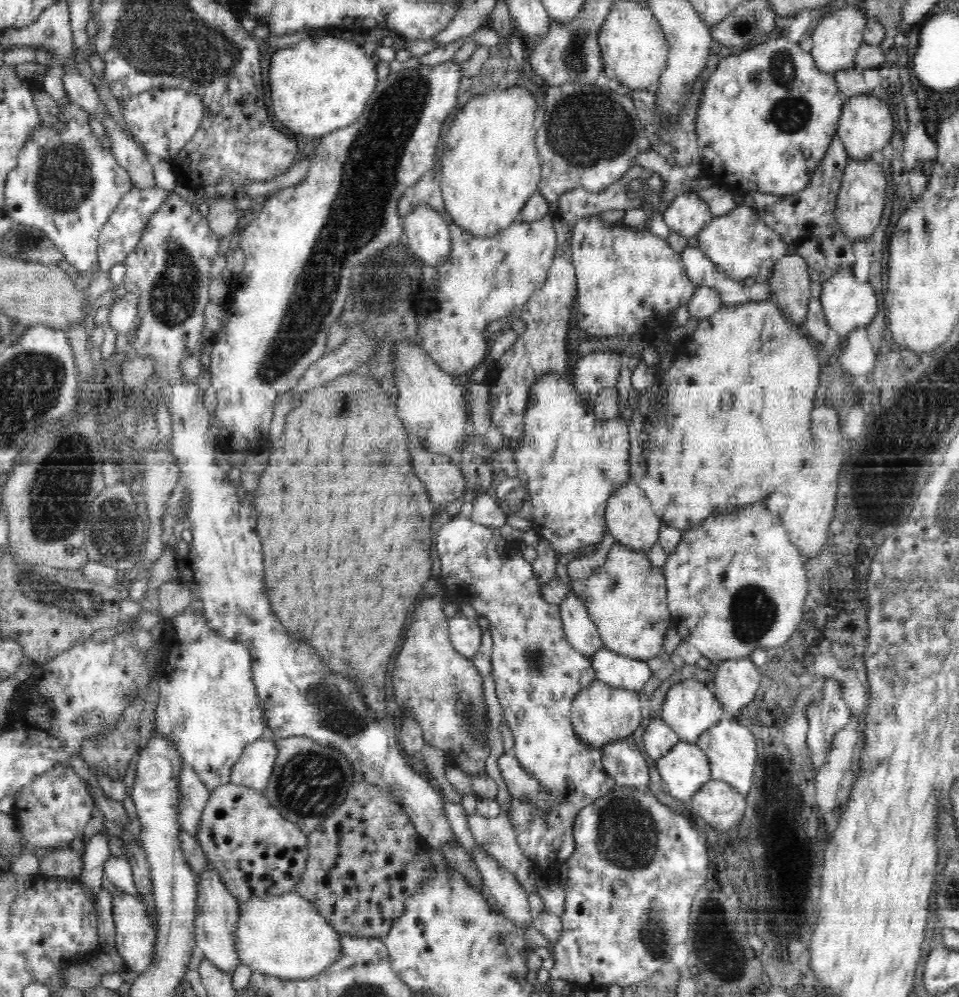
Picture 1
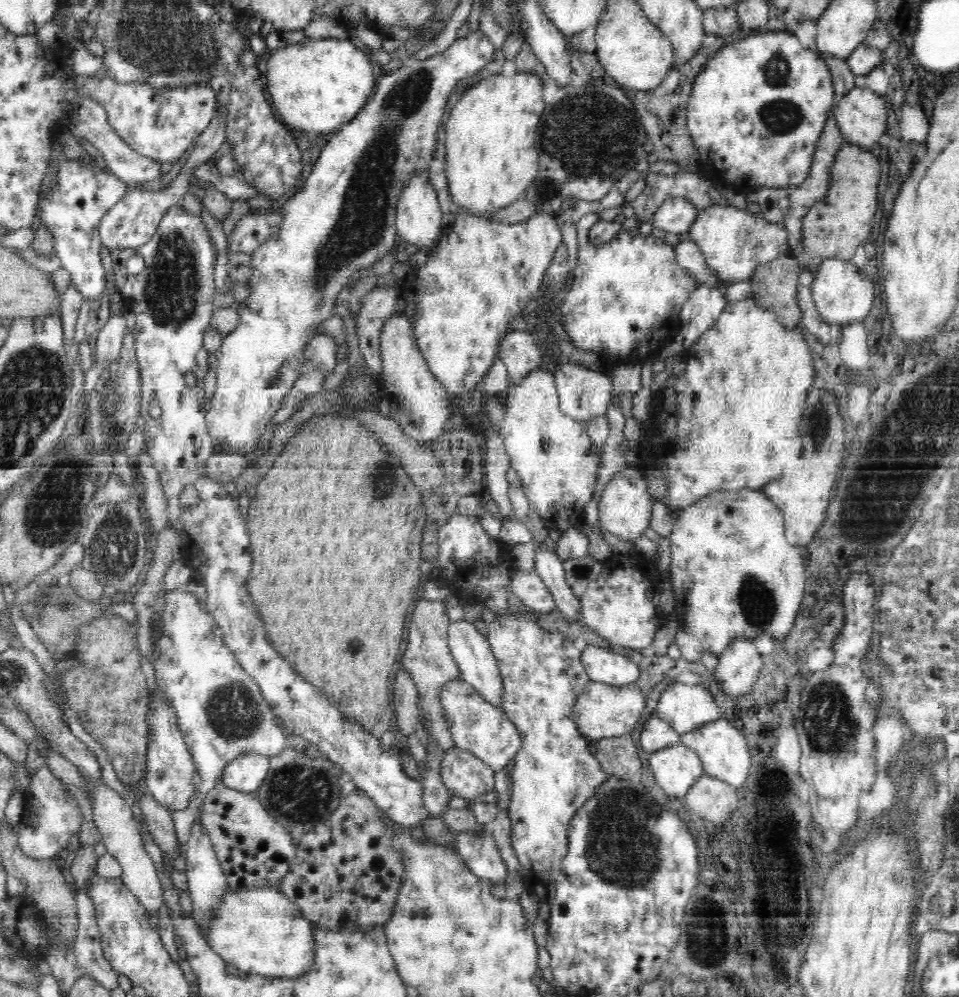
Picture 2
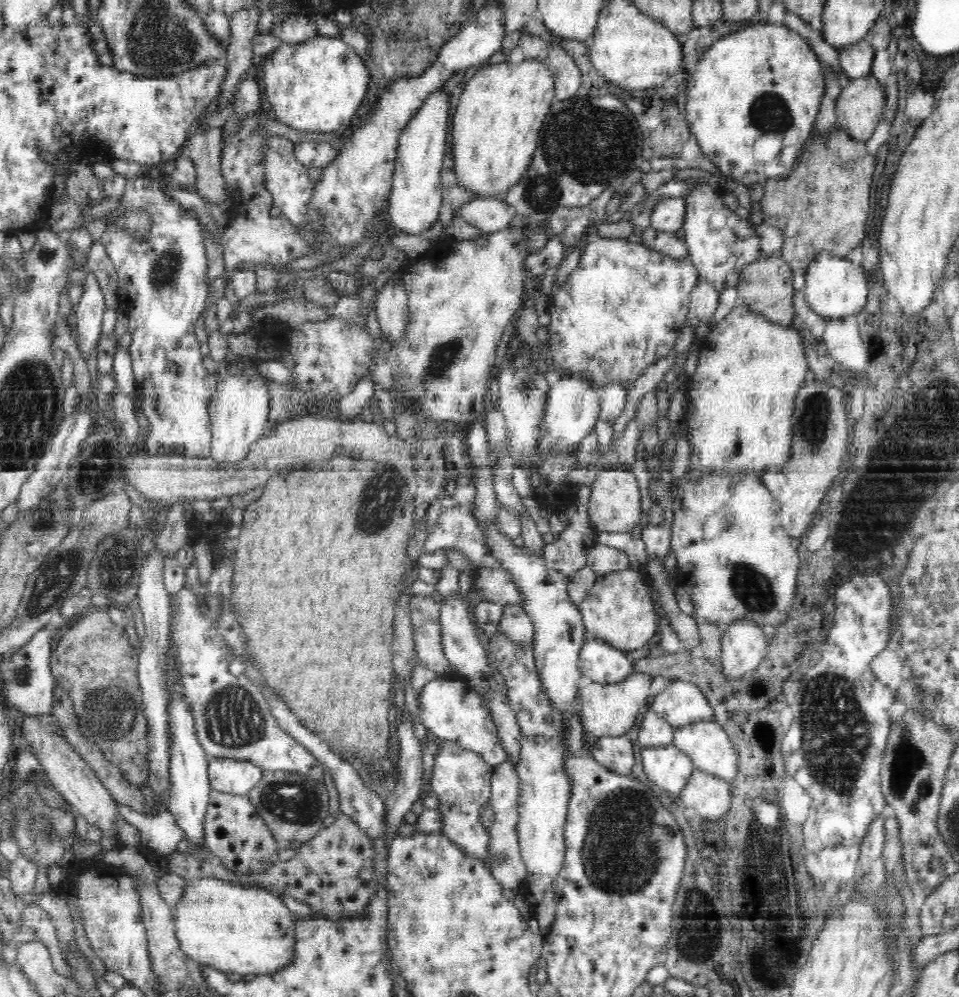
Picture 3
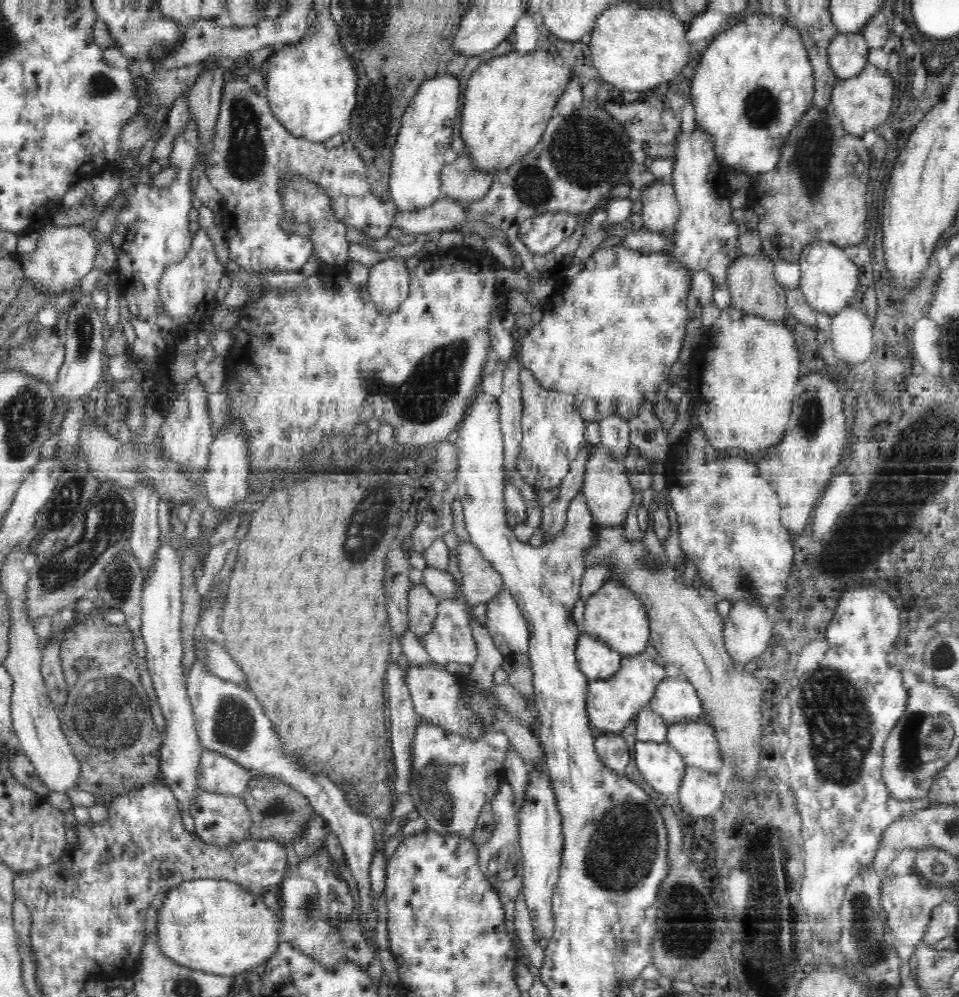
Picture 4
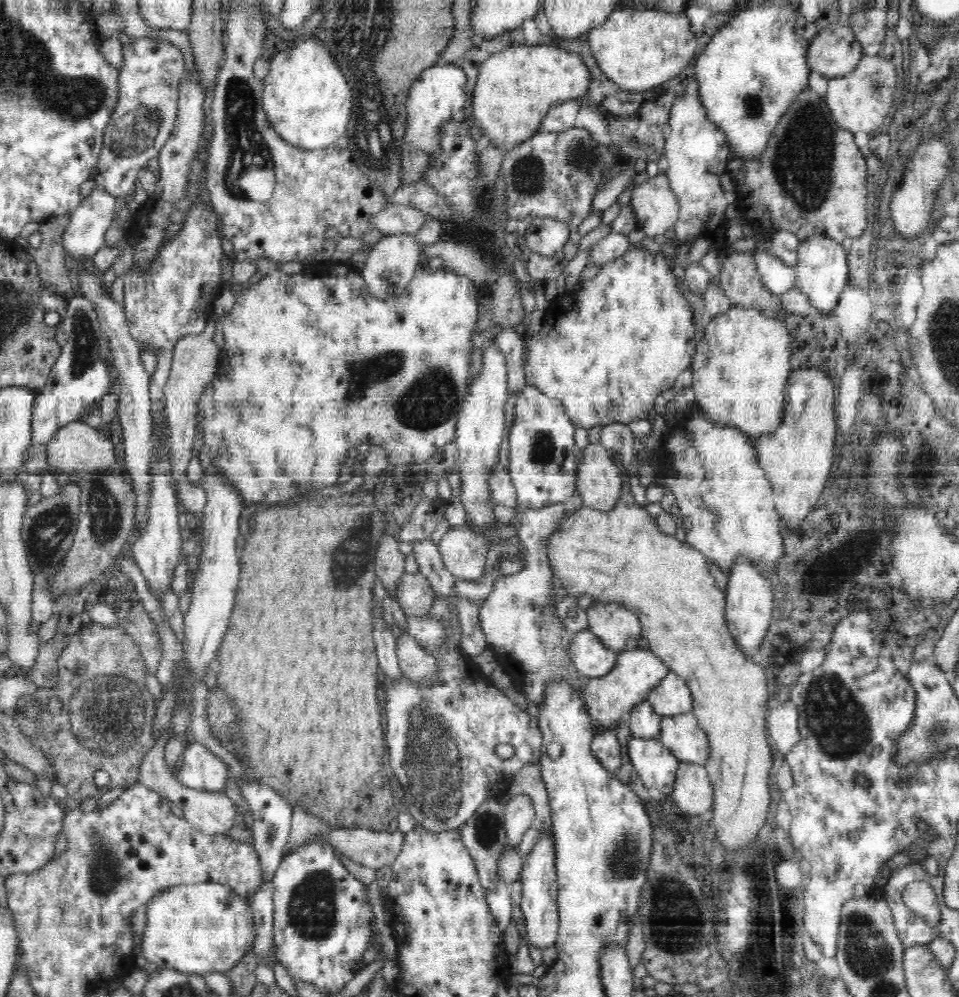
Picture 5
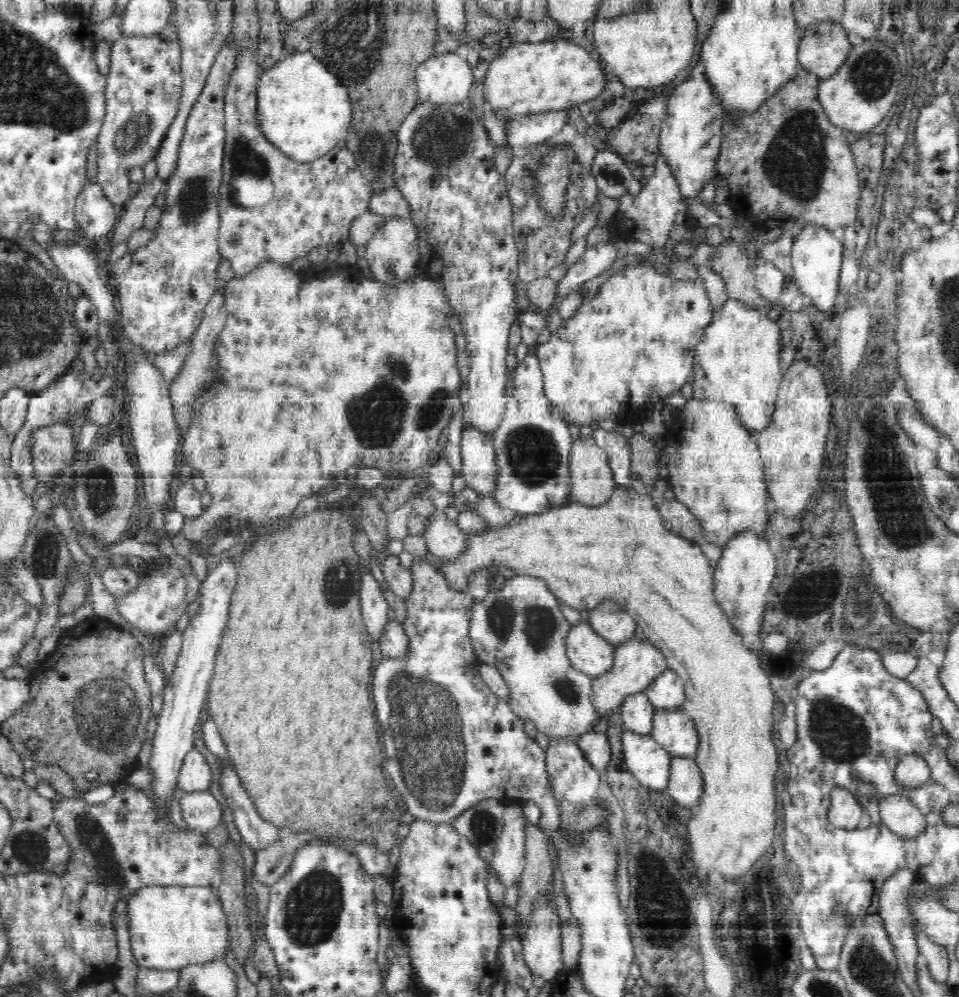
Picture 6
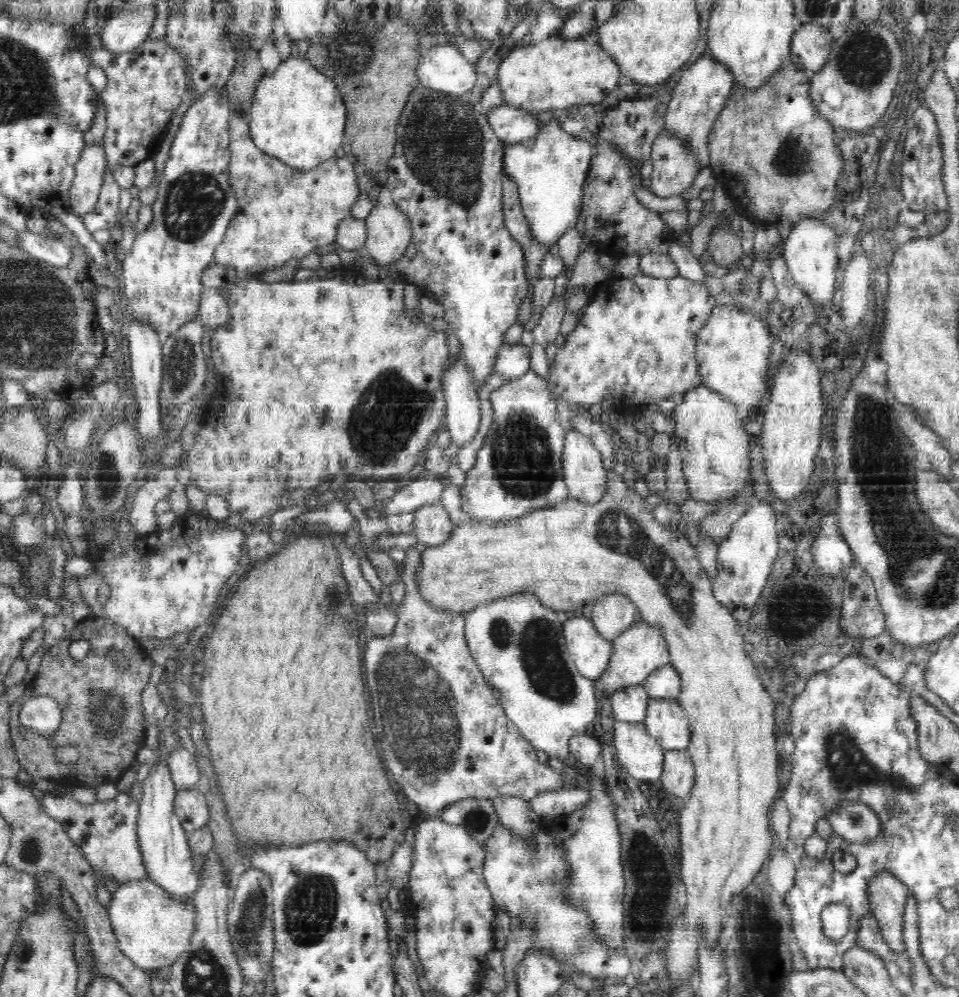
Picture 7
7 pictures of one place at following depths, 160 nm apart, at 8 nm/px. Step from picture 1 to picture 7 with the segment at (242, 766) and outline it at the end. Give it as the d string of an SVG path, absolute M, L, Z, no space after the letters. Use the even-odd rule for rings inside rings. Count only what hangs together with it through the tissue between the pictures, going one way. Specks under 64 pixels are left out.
M180 747L172 751L167 758L177 790L194 788L201 776L201 768L198 767L194 754L184 747Z

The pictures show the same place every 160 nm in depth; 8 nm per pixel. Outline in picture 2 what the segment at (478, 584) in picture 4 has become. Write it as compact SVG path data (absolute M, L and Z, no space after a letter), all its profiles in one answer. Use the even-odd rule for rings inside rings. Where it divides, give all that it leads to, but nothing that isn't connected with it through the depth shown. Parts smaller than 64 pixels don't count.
M535 570L526 574L516 574L512 578L510 589L518 595L518 599L521 599L522 603L539 613L549 613L556 606L554 597L543 585L543 580Z

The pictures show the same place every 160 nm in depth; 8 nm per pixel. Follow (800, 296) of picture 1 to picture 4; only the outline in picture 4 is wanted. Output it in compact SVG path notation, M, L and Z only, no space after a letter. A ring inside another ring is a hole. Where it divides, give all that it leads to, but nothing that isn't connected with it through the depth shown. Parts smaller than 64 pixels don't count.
M744 255L730 264L726 271L725 284L732 297L731 305L744 311L765 318L767 321L783 322L788 312L785 304L786 289L780 286L773 274L772 259L765 255Z

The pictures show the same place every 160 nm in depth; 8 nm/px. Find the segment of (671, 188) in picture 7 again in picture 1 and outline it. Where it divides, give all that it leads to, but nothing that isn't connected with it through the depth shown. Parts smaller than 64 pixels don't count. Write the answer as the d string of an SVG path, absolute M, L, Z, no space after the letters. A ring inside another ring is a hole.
M696 192L678 195L663 209L664 222L686 239L696 236L713 220L709 205Z

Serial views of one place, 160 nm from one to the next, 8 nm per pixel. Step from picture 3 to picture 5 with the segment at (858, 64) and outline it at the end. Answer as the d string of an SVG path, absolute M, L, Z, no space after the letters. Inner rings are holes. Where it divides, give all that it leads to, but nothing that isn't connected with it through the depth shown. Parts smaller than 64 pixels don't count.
M841 20L826 25L806 46L809 71L820 72L828 80L850 74L864 54L852 29Z

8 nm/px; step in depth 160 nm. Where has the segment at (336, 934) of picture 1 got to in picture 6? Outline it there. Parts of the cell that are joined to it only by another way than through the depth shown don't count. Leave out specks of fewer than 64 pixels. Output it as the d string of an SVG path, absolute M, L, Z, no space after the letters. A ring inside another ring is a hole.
M210 886L142 887L128 900L127 929L136 963L141 968L178 971L224 958L230 926L222 905Z

